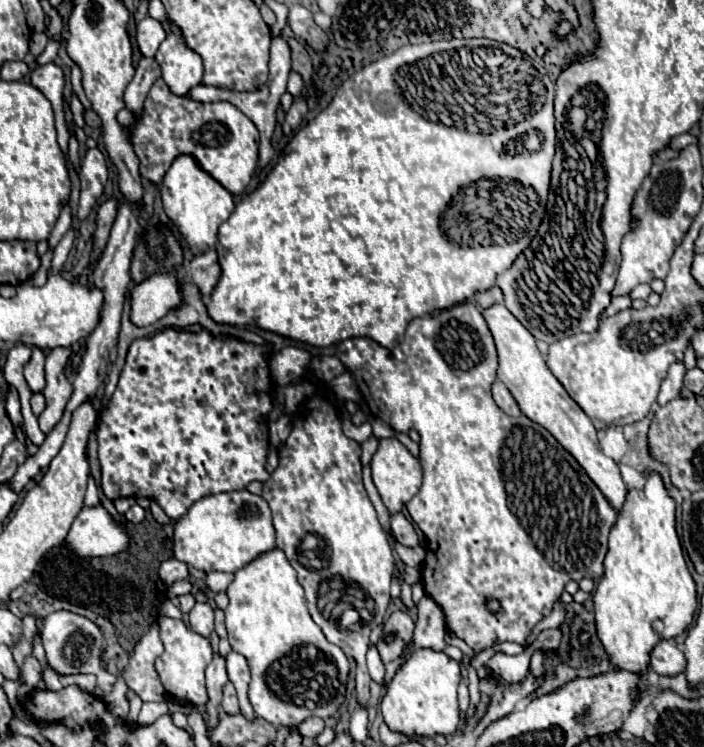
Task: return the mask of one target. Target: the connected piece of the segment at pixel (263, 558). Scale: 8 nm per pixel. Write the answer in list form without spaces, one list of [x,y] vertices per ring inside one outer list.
[[[272,548],[256,556],[250,564],[236,570],[234,582],[226,590],[230,604],[224,610],[228,640],[232,649],[244,654],[248,660],[251,682],[248,690],[250,704],[256,716],[268,720],[274,726],[300,724],[308,716],[320,716],[322,720],[330,718],[342,704],[348,680],[348,658],[332,642],[326,640],[320,626],[310,618],[306,608],[304,590],[296,580],[296,572],[286,560],[280,548]]]

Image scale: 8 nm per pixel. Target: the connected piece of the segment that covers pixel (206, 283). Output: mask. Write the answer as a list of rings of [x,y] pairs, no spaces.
[[[208,250],[204,254],[194,256],[194,260],[188,266],[188,272],[192,276],[192,282],[198,286],[202,300],[206,300],[206,296],[210,296],[210,292],[214,290],[214,286],[218,282],[218,276],[220,276],[216,250]]]

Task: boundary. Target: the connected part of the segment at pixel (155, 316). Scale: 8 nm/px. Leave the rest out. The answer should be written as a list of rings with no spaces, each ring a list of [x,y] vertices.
[[[158,272],[132,288],[132,316],[136,326],[148,326],[166,316],[172,308],[178,308],[180,292],[174,274]]]

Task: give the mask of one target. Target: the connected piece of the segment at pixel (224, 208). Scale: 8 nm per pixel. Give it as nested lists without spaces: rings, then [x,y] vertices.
[[[180,154],[174,158],[172,166],[168,168],[160,184],[160,194],[168,218],[178,226],[178,230],[182,232],[194,254],[212,248],[212,244],[216,242],[218,226],[226,222],[230,212],[234,210],[232,194],[206,170],[202,170],[200,164],[190,154]]]

